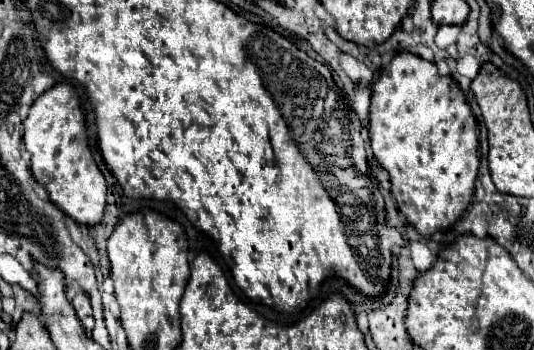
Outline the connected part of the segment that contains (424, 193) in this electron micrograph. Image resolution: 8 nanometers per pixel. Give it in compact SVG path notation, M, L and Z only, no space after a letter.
M402 51L374 81L372 105L370 105L370 145L376 161L390 175L392 195L400 213L408 223L424 237L434 231L448 231L470 207L474 199L474 181L478 177L478 139L476 119L464 93L452 77L442 77L434 63L422 57Z

